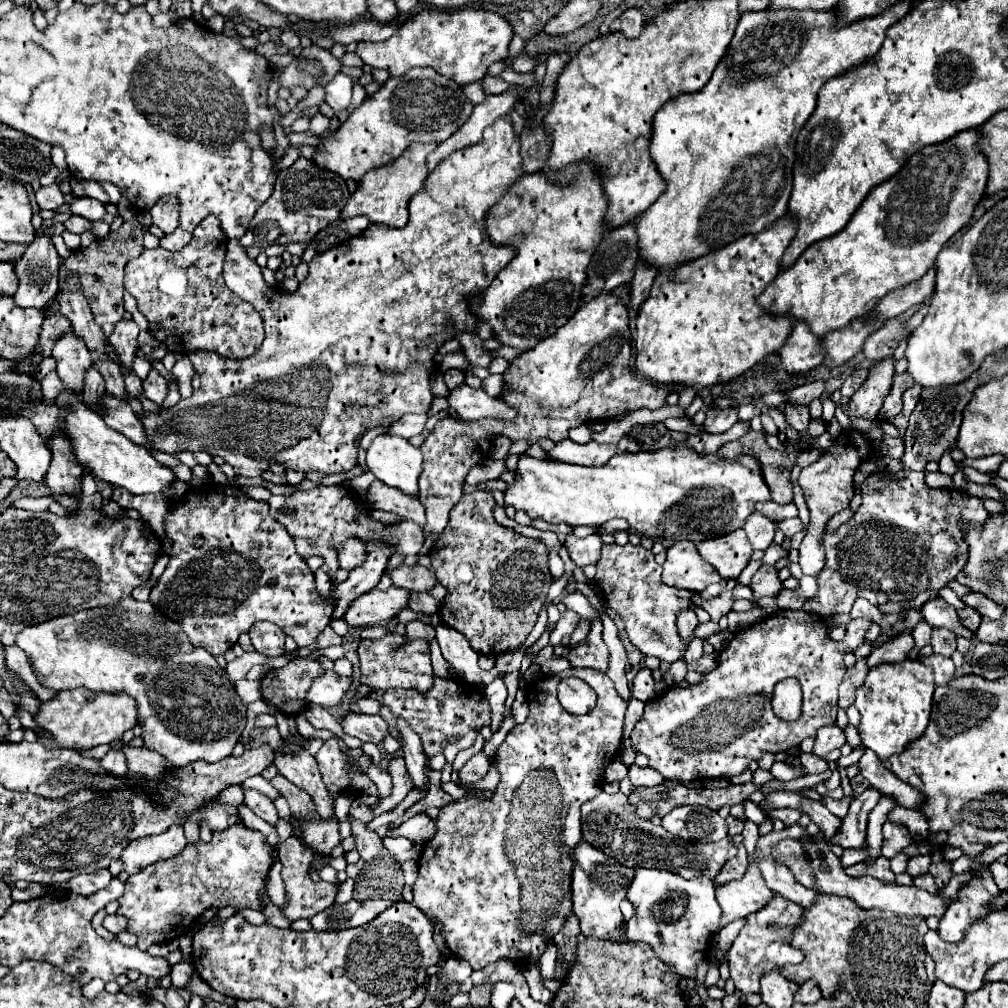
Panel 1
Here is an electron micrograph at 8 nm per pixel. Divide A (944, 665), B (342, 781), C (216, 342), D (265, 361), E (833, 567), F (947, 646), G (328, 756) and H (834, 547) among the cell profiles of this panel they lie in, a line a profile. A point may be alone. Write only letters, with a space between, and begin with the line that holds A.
A
B G
C
D
E H
F

